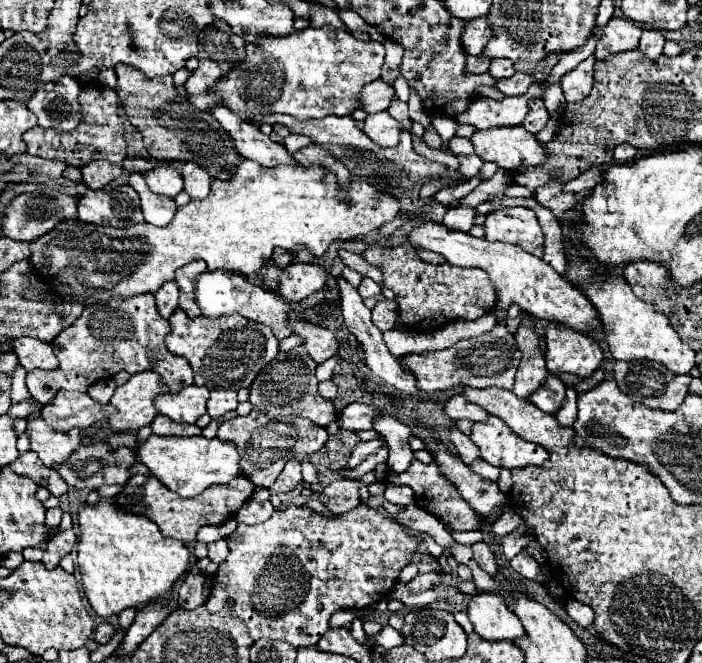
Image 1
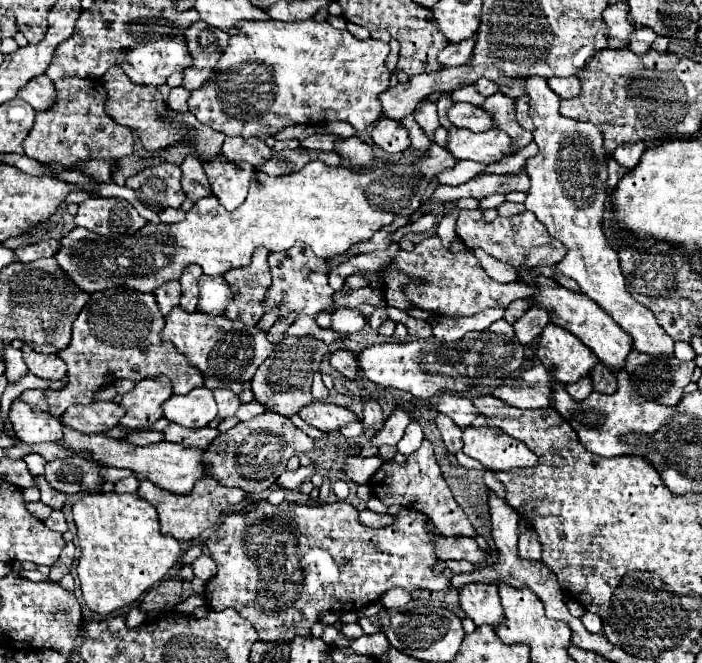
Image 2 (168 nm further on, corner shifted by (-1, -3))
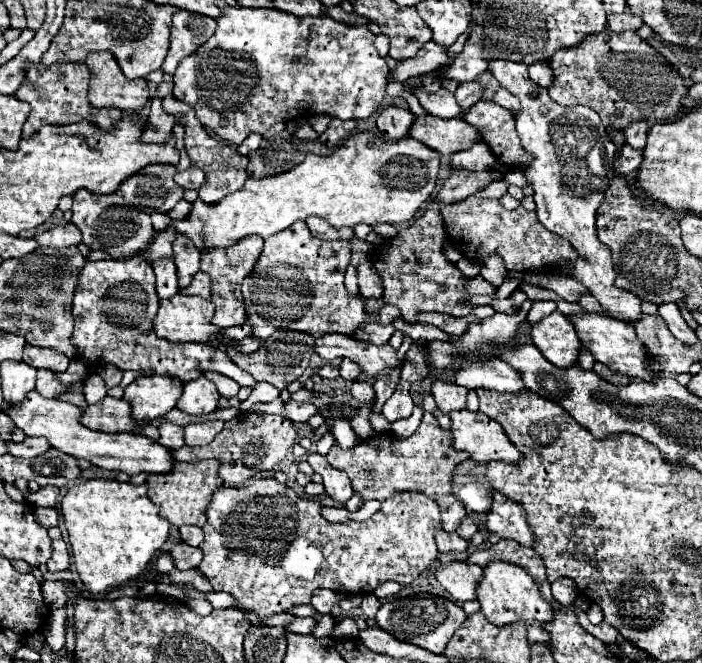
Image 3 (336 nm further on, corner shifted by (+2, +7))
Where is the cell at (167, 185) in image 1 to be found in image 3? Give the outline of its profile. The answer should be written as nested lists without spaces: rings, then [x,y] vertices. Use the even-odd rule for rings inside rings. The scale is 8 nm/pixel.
[[[170,164],[146,166],[122,182],[120,194],[130,206],[136,206],[148,214],[168,214],[184,196],[184,190],[174,182],[174,174],[176,168]]]

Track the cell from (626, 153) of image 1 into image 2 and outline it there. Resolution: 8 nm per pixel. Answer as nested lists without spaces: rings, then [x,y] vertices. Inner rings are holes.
[[[643,142],[623,144],[623,146],[619,146],[619,148],[613,152],[613,160],[619,162],[621,166],[625,166],[625,168],[635,168],[645,148],[647,148],[647,146],[645,146]]]

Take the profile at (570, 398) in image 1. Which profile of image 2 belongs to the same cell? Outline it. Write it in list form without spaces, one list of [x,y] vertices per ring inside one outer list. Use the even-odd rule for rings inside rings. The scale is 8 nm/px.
[[[587,376],[587,378],[583,378],[583,380],[575,382],[575,384],[567,384],[565,390],[571,394],[573,400],[583,400],[587,394],[593,392],[593,388],[591,388],[591,378]]]

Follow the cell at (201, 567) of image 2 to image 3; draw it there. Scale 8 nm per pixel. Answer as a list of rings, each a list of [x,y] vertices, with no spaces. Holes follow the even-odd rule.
[[[184,542],[172,546],[172,548],[168,550],[168,554],[172,556],[174,566],[176,566],[178,570],[196,568],[196,566],[202,562],[202,552],[200,552],[200,548],[188,546],[188,544],[184,544]]]

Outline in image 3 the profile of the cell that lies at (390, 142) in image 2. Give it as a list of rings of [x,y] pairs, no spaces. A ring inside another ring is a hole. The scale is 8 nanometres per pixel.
[[[388,106],[386,110],[380,112],[376,126],[384,138],[400,140],[408,134],[408,128],[412,122],[414,122],[414,114],[410,110],[400,106]]]

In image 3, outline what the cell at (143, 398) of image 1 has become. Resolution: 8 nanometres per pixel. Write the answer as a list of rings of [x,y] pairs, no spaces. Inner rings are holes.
[[[144,376],[124,388],[124,400],[132,404],[138,422],[150,422],[170,412],[182,394],[182,382],[170,376]]]

